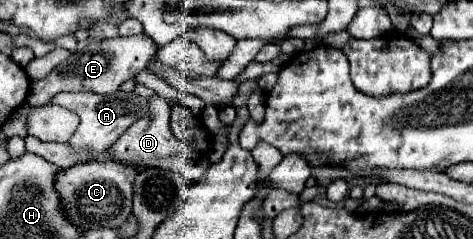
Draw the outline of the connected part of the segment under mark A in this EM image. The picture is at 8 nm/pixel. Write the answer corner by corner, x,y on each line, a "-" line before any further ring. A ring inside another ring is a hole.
116,90
114,94
108,94
108,96
90,94
90,92
78,92
78,94
60,92
60,94
52,96
48,104
64,106
80,116
80,126
74,132
70,146
74,146
74,150
90,148
96,154
94,160
98,160
98,154
102,154
110,144
114,144
118,140
118,136
124,134
136,120
140,120
144,114
148,114
148,98
142,98
134,92
122,92
122,90

